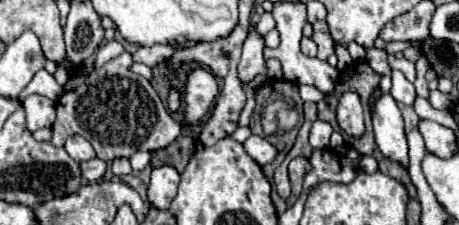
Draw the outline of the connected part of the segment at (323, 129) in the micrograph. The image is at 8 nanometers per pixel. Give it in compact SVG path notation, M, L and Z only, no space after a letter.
M314 121L312 129L310 129L310 145L313 148L329 147L330 135L332 135L332 127L326 121Z

